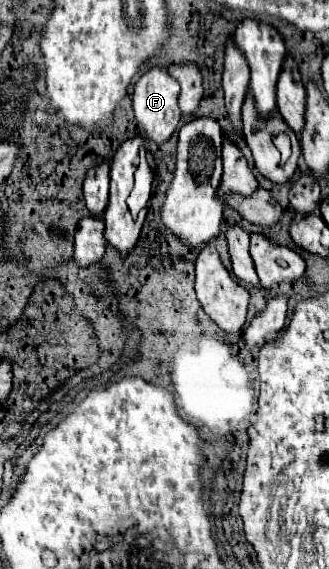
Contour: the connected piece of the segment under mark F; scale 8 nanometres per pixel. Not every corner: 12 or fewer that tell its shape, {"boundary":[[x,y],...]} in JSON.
{"boundary":[[162,67],[136,83],[132,105],[146,141],[176,131],[180,85]]}

